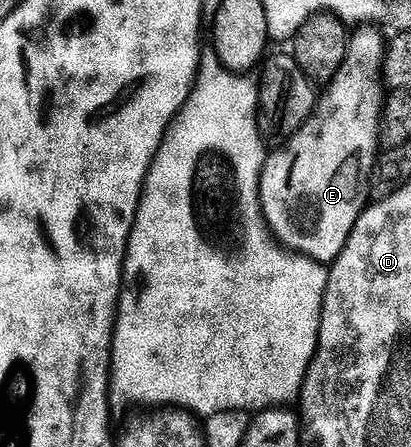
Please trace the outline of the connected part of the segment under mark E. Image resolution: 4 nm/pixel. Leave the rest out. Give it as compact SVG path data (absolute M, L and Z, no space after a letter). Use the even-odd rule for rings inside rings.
M367 34L364 38L354 37L350 43L350 52L344 62L344 66L333 81L335 87L335 107L331 110L327 122L323 122L319 126L319 130L315 130L312 134L308 132L300 132L287 142L287 150L279 150L268 157L267 163L263 165L263 179L259 182L259 202L263 206L263 218L267 222L271 233L275 235L278 245L286 248L288 251L294 252L296 255L311 259L312 262L320 264L334 264L342 256L343 250L347 247L347 242L351 239L351 234L355 230L355 226L359 222L359 217L369 205L367 197L371 194L371 177L375 174L375 157L381 154L381 119L383 116L383 107L385 105L385 86L380 78L381 55L385 50L384 39L381 40L375 34Z

